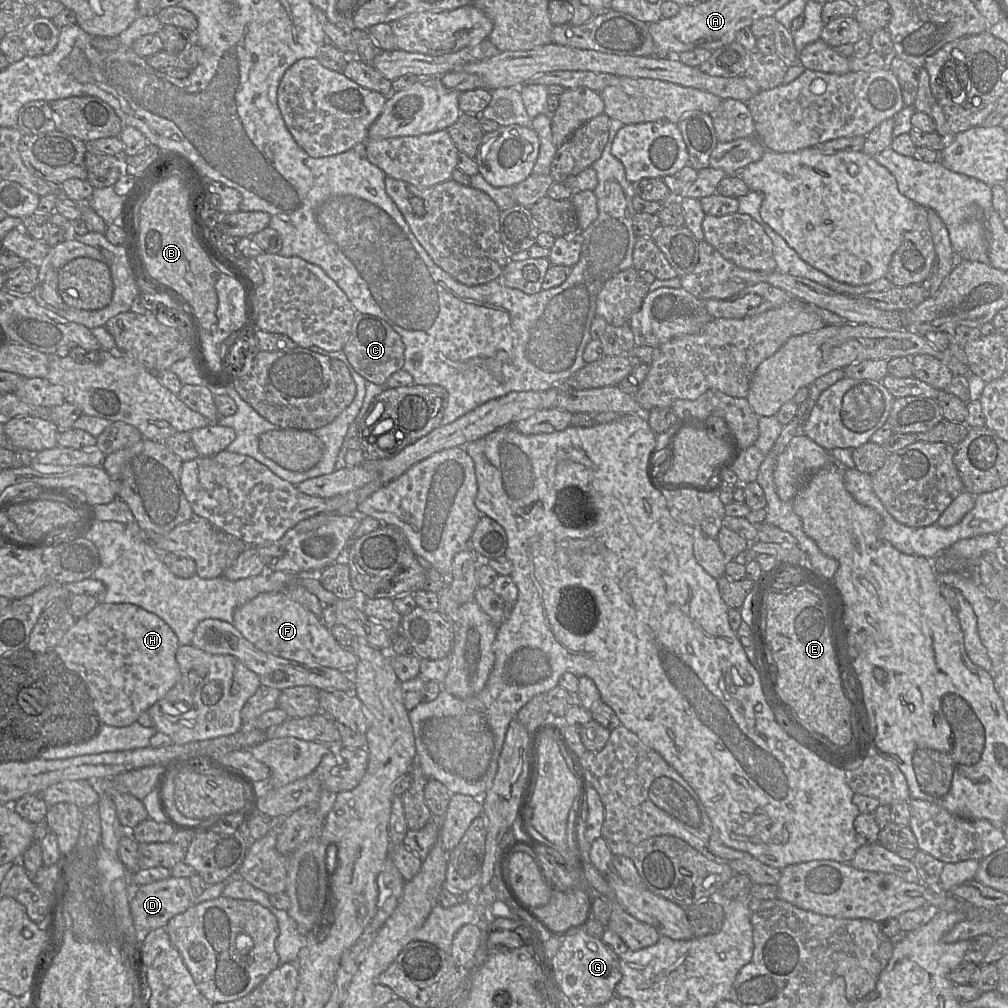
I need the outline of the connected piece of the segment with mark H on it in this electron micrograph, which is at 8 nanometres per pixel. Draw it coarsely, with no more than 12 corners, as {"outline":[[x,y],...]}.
{"outline":[[98,602],[54,651],[101,725],[126,727],[180,680],[175,632]]}

